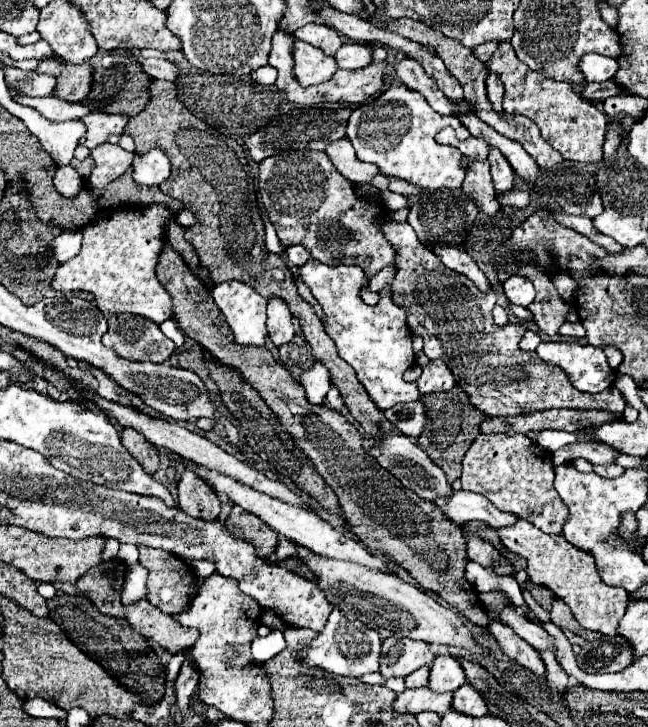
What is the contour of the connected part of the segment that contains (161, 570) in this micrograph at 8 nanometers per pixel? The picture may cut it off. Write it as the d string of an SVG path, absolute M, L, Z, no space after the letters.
M139 546L139 562L145 568L149 568L149 580L147 580L149 602L169 616L179 616L181 612L185 612L185 608L189 608L189 604L193 602L193 596L197 596L197 590L193 588L195 574L191 572L189 564L175 554L169 554L165 550L155 550L149 546Z

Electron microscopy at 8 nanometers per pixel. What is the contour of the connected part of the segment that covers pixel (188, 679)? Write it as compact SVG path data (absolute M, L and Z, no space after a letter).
M183 662L179 678L175 682L175 690L177 690L177 705L180 710L183 706L189 708L189 694L193 694L193 690L199 684L199 672L193 666L193 662Z

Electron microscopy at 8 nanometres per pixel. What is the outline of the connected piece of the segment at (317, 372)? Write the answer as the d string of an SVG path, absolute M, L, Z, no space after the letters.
M315 360L311 368L305 370L305 374L299 376L299 384L305 388L307 392L307 398L313 402L313 404L323 404L325 400L325 394L331 386L331 380L329 380L329 372L327 368L321 364L321 360Z

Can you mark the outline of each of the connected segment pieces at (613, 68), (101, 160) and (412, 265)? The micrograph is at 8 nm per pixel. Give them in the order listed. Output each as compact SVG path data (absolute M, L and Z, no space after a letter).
M596 53L585 54L579 61L579 69L588 83L601 83L613 80L618 68L617 60L605 58L605 56Z
M105 142L97 148L93 148L91 158L95 160L95 168L89 176L89 184L93 188L103 188L105 184L113 182L125 170L129 170L129 166L133 162L133 156L135 154L125 152L119 144L111 144L111 142Z
M387 214L383 232L397 250L395 264L399 272L391 284L395 304L407 312L411 332L425 340L423 352L427 358L443 358L457 384L471 396L471 404L481 412L487 416L517 416L551 408L599 408L617 416L623 412L625 398L615 386L609 386L601 394L577 392L561 368L545 364L535 352L521 352L519 342L527 328L521 324L495 326L491 316L495 294L489 292L483 296L469 278L445 268L417 240L415 230L407 222L393 224Z

